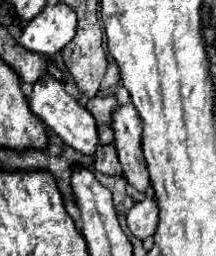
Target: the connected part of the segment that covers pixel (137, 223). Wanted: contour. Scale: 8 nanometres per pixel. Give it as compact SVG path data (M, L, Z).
M153 196L145 198L143 202L137 202L129 214L127 214L127 226L131 230L131 234L139 240L145 240L149 236L155 234L155 228L157 228L157 210L155 204L153 204Z

